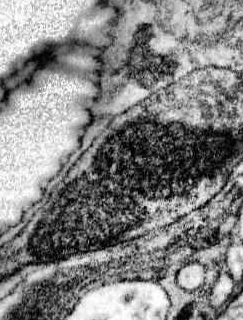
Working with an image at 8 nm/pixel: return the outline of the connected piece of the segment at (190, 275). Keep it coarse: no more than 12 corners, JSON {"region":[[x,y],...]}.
{"region":[[187,263],[177,273],[185,291],[195,291],[205,283],[205,267]]}

